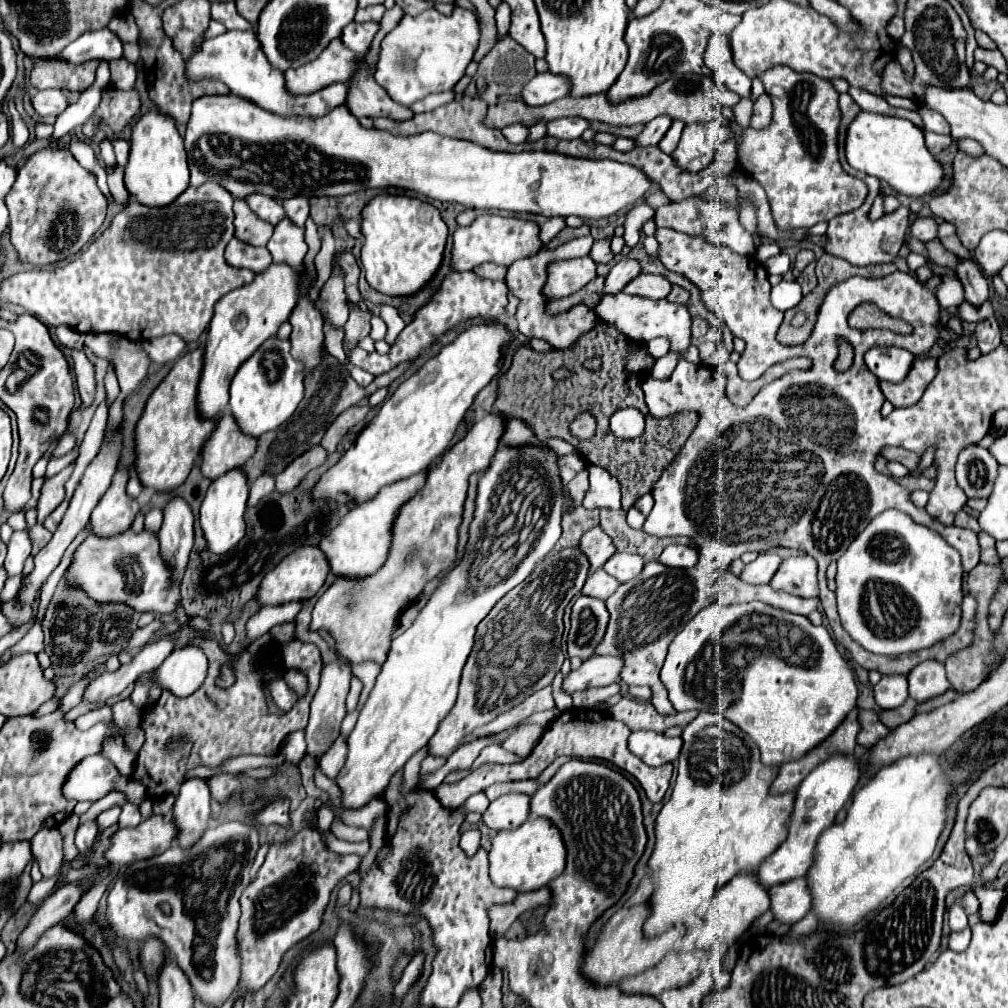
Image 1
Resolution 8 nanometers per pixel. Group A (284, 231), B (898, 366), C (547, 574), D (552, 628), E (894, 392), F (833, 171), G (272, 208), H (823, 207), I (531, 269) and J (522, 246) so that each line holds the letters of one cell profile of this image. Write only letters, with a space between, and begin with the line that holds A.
A
B
C D
E
F H
G
I
J

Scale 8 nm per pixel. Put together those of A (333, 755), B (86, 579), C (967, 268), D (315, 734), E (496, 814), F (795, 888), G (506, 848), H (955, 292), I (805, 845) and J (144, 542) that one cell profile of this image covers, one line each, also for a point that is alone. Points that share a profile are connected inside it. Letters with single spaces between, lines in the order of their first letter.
A
B J
C
D
E
F
G
H
I

